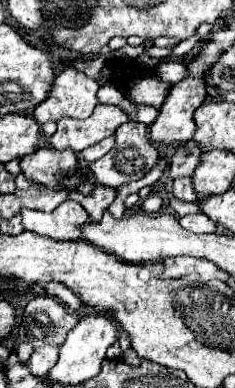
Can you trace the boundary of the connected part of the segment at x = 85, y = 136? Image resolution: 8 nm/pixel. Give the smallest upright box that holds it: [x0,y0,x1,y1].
[49,105,129,153]

